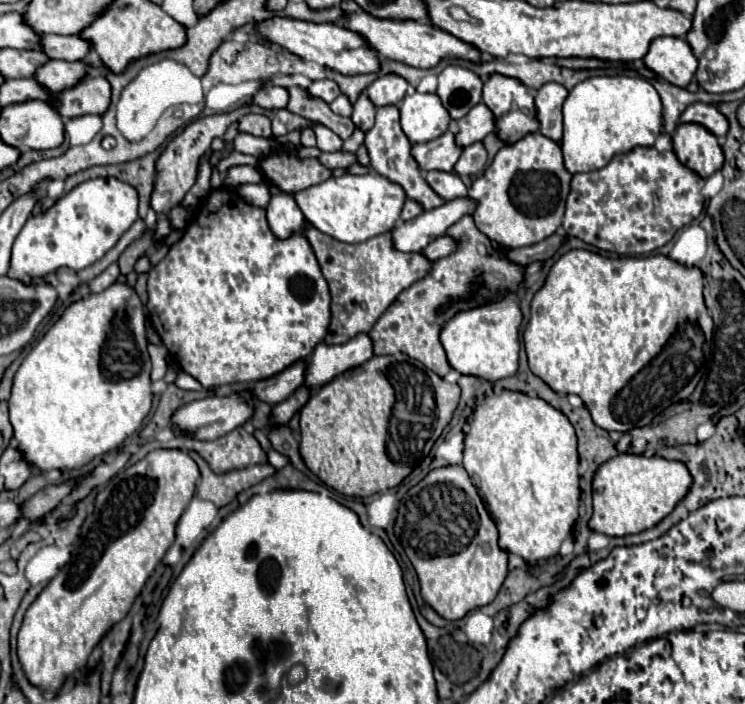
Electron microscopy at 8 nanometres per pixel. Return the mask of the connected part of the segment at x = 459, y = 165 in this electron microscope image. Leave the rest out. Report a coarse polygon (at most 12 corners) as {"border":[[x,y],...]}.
{"border":[[482,142],[466,146],[454,164],[460,176],[480,174],[486,162]]}

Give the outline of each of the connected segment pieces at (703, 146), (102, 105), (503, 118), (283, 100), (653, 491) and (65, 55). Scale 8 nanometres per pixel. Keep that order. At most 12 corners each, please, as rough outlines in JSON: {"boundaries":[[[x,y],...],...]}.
{"boundaries":[[[684,124],[672,136],[678,160],[708,178],[724,164],[704,126]],[[102,72],[56,94],[60,116],[104,114],[112,96]],[[490,76],[482,102],[496,136],[514,144],[538,132],[534,98],[514,78]],[[266,84],[254,104],[266,110],[286,108],[288,90]],[[618,454],[594,476],[590,528],[644,532],[688,494],[684,462]],[[42,36],[44,52],[58,60],[84,60],[92,44],[82,36]]]}

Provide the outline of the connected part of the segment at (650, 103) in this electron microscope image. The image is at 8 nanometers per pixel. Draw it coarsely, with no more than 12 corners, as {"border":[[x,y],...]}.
{"border":[[592,76],[564,102],[568,172],[654,146],[662,102],[630,76]]}

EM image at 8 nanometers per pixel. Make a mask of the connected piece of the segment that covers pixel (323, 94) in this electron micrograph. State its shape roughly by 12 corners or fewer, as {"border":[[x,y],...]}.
{"border":[[316,80],[308,96],[330,104],[340,96],[340,88],[332,80]]}

